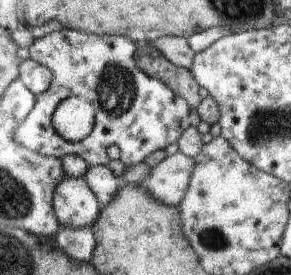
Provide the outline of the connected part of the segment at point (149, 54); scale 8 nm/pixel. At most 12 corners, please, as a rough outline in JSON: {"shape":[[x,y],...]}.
{"shape":[[151,44],[138,46],[136,63],[199,107],[190,69],[175,65]]}

